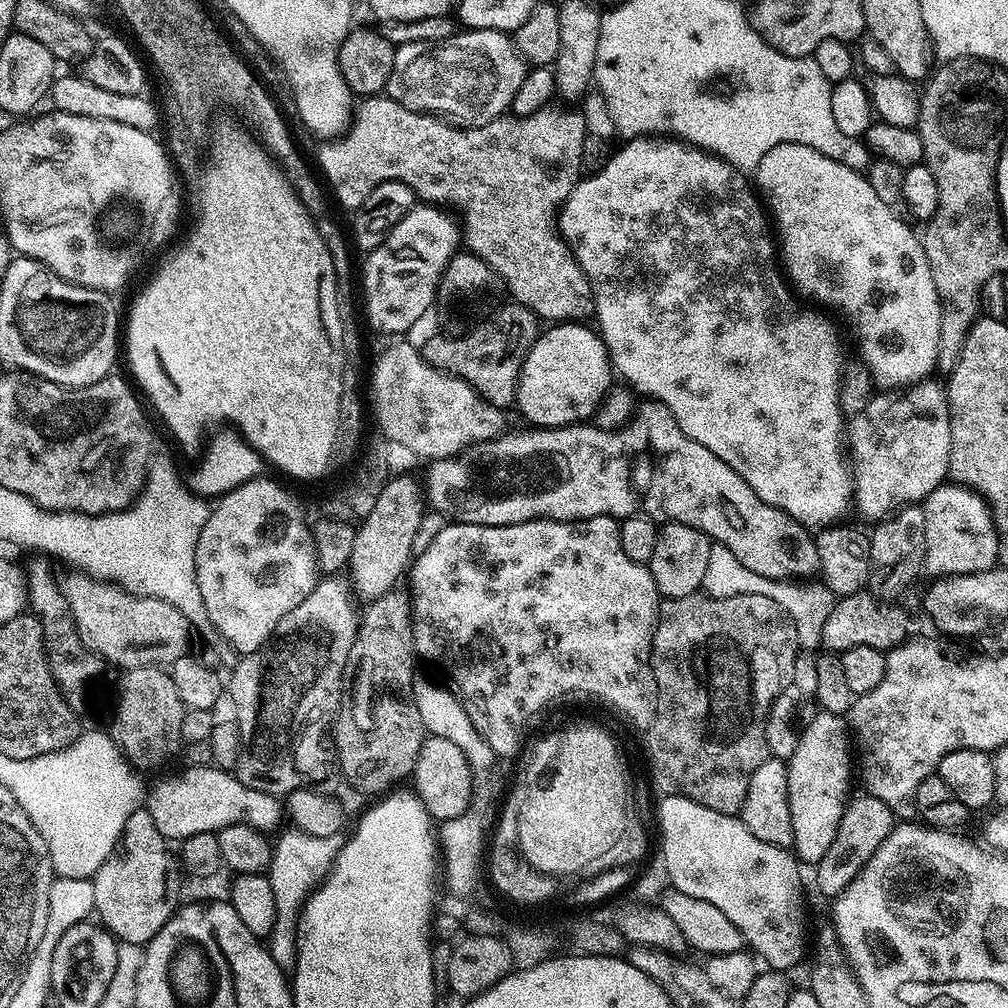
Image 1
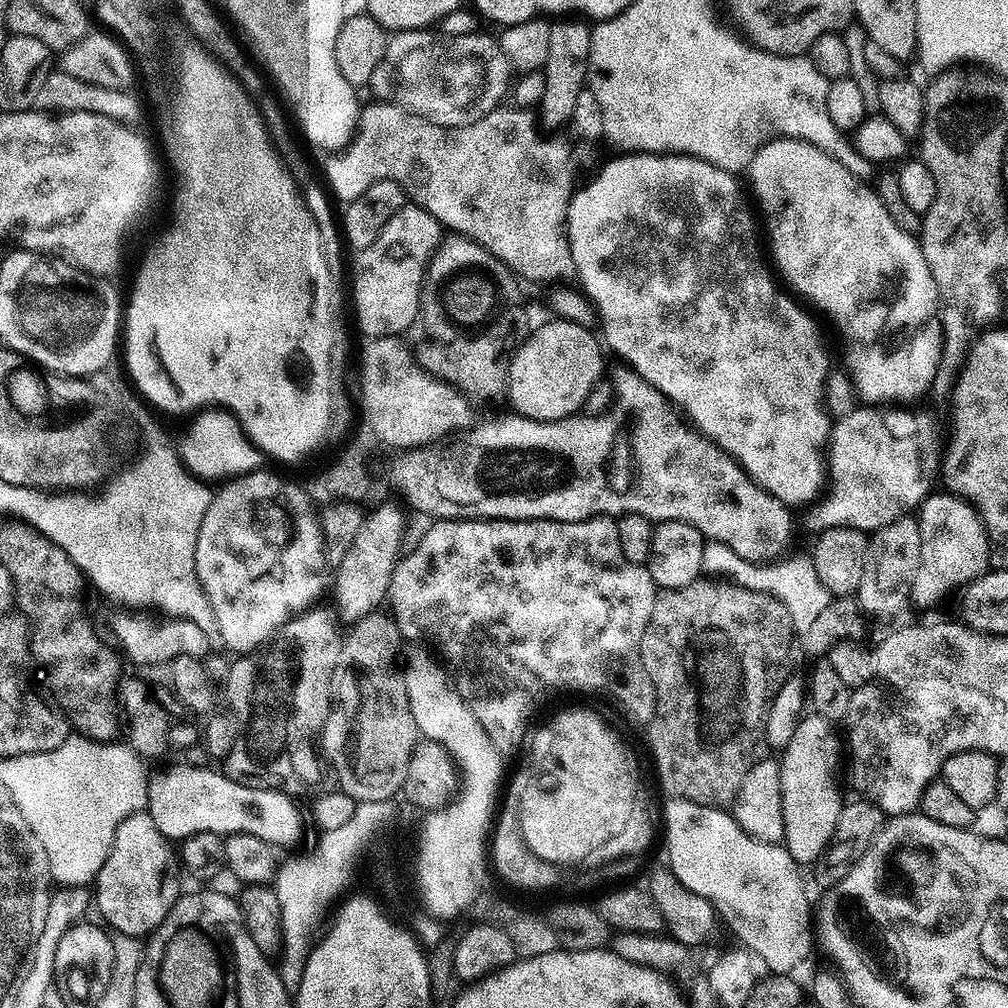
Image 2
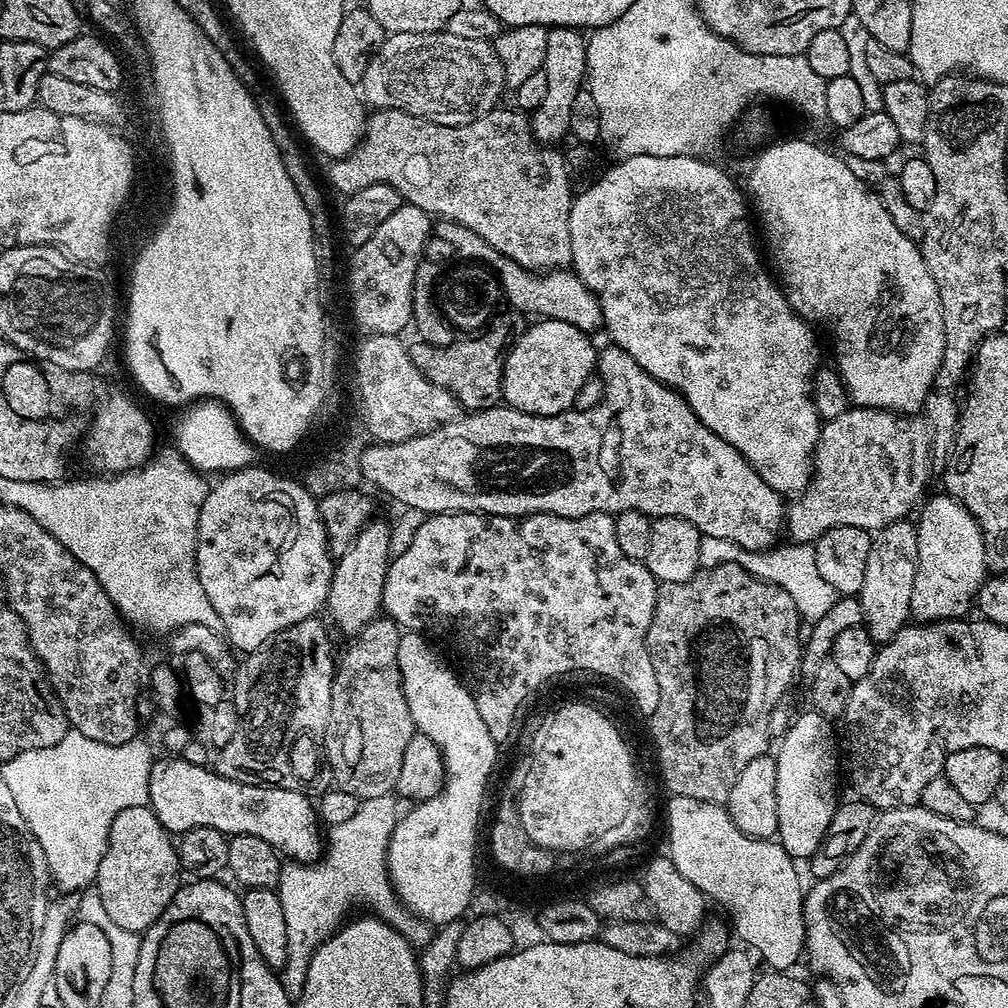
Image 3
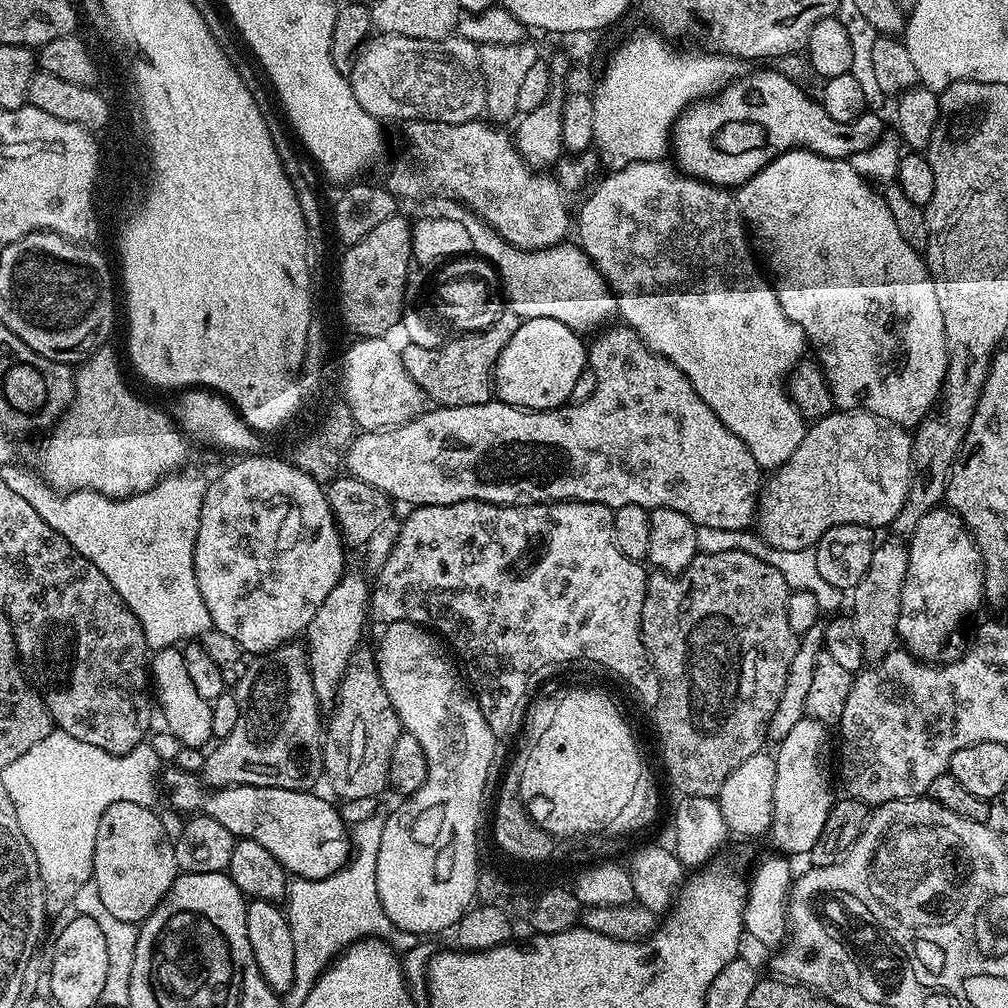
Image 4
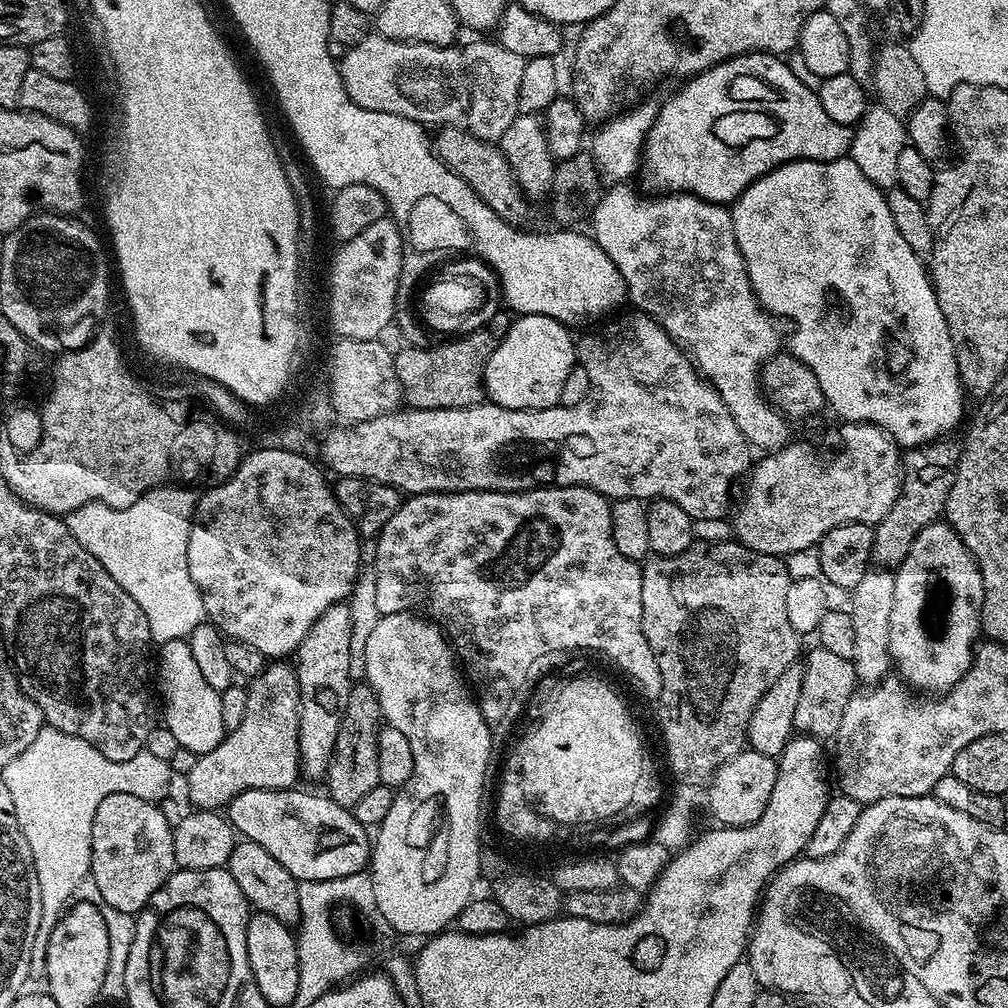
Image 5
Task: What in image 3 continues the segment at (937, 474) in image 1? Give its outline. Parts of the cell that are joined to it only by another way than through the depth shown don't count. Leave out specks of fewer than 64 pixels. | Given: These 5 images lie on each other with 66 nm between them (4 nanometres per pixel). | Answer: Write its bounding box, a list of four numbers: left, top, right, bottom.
[786,406,934,544]

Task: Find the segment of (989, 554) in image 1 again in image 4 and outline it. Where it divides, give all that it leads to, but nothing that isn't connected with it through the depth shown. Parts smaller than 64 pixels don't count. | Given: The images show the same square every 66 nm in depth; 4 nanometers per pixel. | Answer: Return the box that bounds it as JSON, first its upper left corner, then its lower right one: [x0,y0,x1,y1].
[896,506,985,662]

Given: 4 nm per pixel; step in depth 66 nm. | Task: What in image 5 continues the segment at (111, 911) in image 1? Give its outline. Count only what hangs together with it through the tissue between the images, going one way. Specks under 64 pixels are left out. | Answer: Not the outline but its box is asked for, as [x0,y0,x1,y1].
[90,792,177,914]

